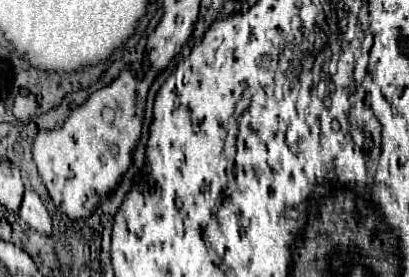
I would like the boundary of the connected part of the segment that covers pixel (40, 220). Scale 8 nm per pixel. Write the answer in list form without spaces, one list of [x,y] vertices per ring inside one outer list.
[[[26,189],[22,209],[18,215],[26,221],[26,225],[30,229],[34,229],[42,235],[52,235],[52,219],[50,219],[44,203],[40,201],[40,197],[34,189]]]

